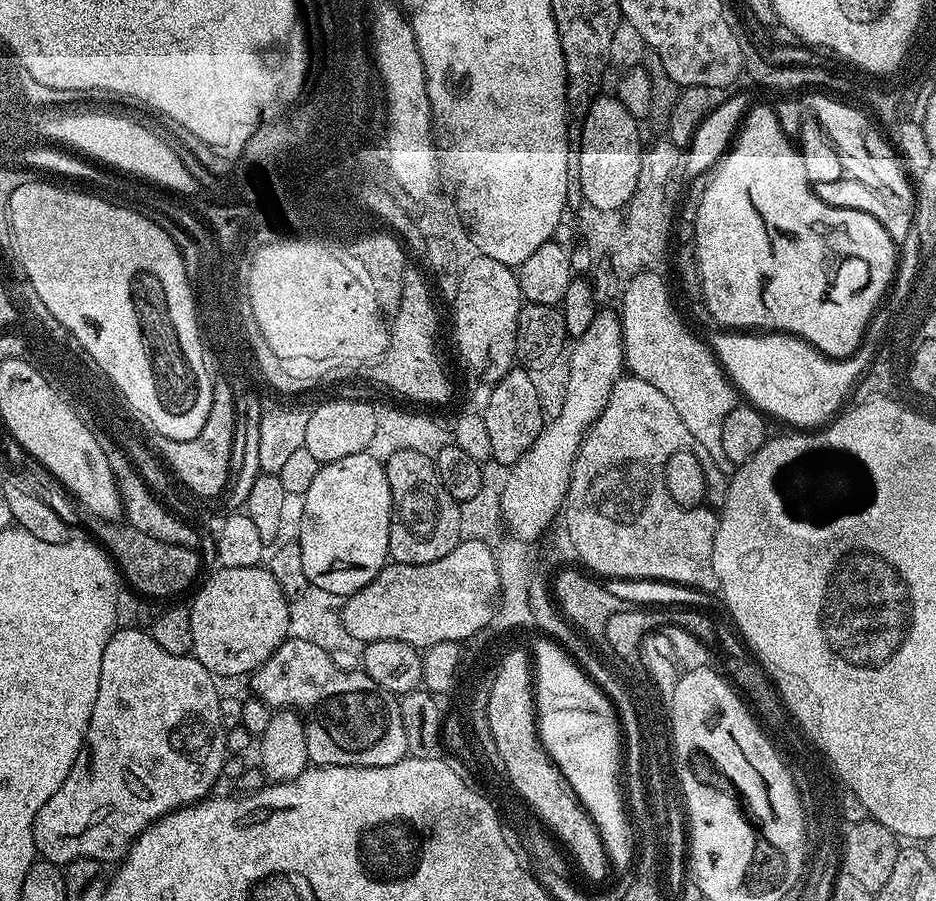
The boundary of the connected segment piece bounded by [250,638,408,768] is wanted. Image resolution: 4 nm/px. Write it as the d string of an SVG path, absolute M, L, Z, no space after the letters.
M287 638L264 665L251 677L252 688L276 710L295 710L300 713L306 730L308 759L313 765L337 764L338 766L394 766L408 756L406 730L402 726L402 714L397 693L388 692L363 670L347 672L338 670L332 661L332 653L314 642L302 642Z

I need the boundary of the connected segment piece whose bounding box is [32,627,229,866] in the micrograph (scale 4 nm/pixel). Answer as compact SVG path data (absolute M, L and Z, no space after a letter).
M117 627L113 632L110 642L106 642L106 650L102 654L102 674L98 682L98 698L94 698L94 710L90 714L88 729L84 735L84 744L80 747L78 758L66 774L66 782L58 786L58 794L38 810L38 814L32 823L34 830L34 842L36 851L43 859L65 866L76 859L99 860L101 862L119 862L123 860L128 852L129 846L139 838L142 833L151 826L155 820L161 820L166 814L176 812L180 808L186 808L190 804L196 804L199 800L205 799L213 791L212 788L224 774L224 761L229 755L224 735L226 729L222 726L220 717L221 689L216 689L217 681L213 675L208 673L206 667L196 660L192 654L179 656L170 654L167 650L162 650L158 642L154 642L151 631L142 628L122 628Z

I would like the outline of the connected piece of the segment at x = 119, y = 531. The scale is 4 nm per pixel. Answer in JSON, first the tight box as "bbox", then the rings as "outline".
{"bbox":[91,519,200,597],"outline":[[[93,519],[91,535],[106,549],[114,561],[119,575],[131,591],[145,597],[176,596],[184,592],[196,580],[200,572],[200,552],[195,548],[178,546],[170,542],[158,542],[150,534],[133,528],[127,522],[105,522]]]}

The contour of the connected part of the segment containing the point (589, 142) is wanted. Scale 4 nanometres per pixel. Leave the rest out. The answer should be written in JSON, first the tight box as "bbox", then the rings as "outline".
{"bbox":[580,94,642,212],"outline":[[[601,94],[590,106],[580,125],[580,195],[583,203],[602,211],[619,212],[632,201],[638,186],[638,174],[642,144],[641,125],[630,110],[615,103],[611,96]]]}

